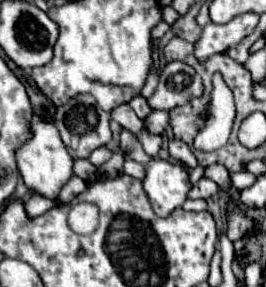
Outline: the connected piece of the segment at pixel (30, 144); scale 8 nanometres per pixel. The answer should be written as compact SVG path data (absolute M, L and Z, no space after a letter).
M32 113L30 125L28 125L32 137L26 139L16 151L16 161L18 161L18 169L20 175L26 183L28 189L34 189L38 193L42 193L44 197L56 199L60 193L60 187L70 179L72 175L72 157L66 151L66 145L60 139L60 133L56 129L56 125L52 121L46 121L44 115L40 113Z

